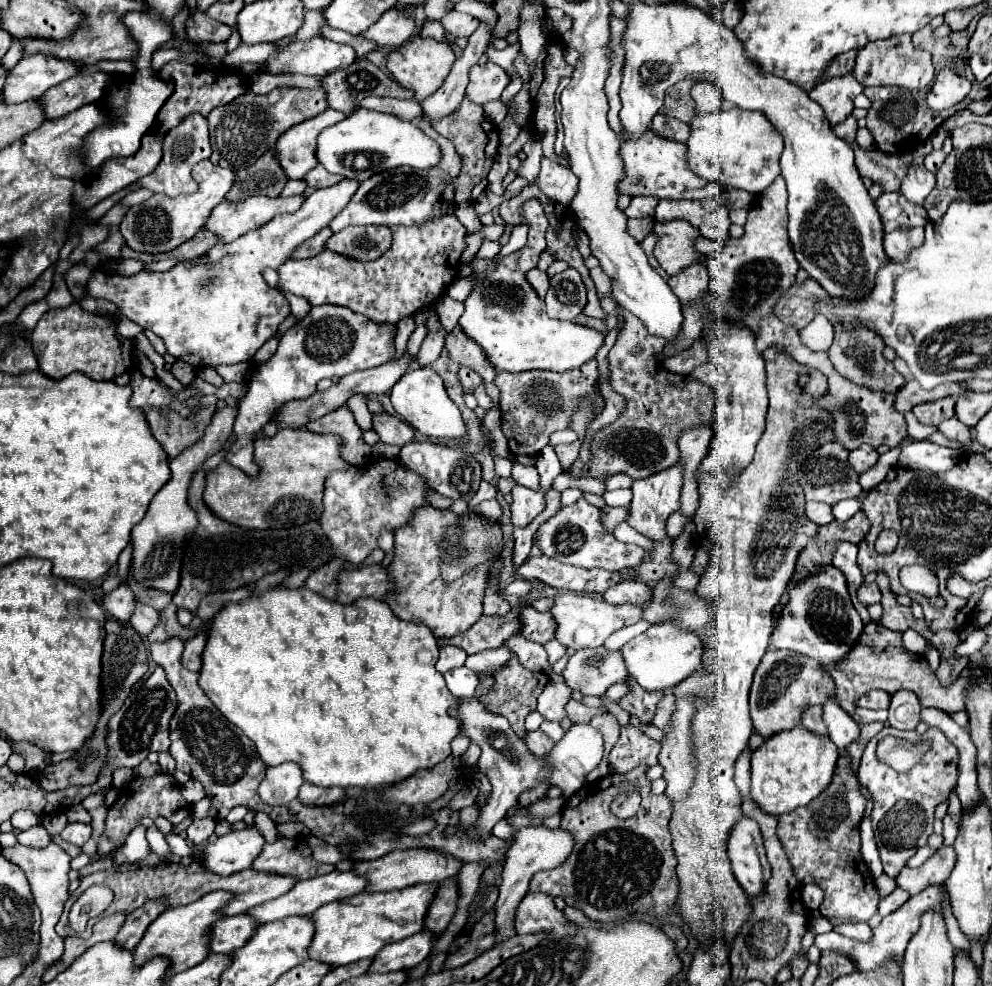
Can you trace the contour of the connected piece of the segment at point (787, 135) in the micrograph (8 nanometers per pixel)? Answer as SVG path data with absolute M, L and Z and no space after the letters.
M642 1L634 3L630 9L632 13L626 21L628 29L624 33L626 63L622 69L622 87L620 87L620 99L622 99L620 123L624 127L624 141L638 139L640 135L644 135L644 131L650 129L654 115L664 103L664 91L686 77L718 83L723 98L740 109L764 111L766 117L772 121L772 125L784 137L784 153L780 157L780 169L788 187L788 215L790 215L788 233L800 267L804 267L808 275L816 279L834 299L844 299L852 303L870 295L876 271L884 267L884 263L888 263L888 255L884 253L882 247L884 241L882 221L856 169L854 151L846 141L838 139L832 133L822 107L794 83L788 83L786 79L776 77L772 73L760 71L756 67L756 61L746 59L744 45L740 43L740 39L736 39L734 31L724 27L722 23L716 23L700 9L684 3L646 5Z

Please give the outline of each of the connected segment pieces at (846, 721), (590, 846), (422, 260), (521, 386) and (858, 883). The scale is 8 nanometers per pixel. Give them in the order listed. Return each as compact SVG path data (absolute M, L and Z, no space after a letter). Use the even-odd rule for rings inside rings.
M828 701L824 705L824 715L822 715L826 727L828 727L828 737L830 741L842 751L848 743L852 743L858 735L860 729L854 723L854 719L836 703L836 701Z
M634 767L630 773L610 773L608 777L584 785L576 795L572 795L562 811L562 829L570 831L576 839L572 855L552 871L540 871L530 881L530 891L542 891L552 897L562 897L566 905L580 909L588 919L602 921L602 923L618 923L626 919L634 911L654 911L658 919L672 911L678 895L678 877L676 877L676 857L670 845L668 821L672 813L672 803L668 803L668 795L654 795L651 782L646 777L646 767ZM636 779L642 793L642 805L632 819L618 819L610 813L608 805L618 791L626 787L626 781Z
M442 215L434 219L432 223L424 225L394 225L392 227L392 247L376 261L358 261L344 257L340 253L324 249L320 255L310 257L310 259L288 259L280 269L280 291L290 291L294 295L306 297L312 305L324 305L324 303L334 303L334 305L344 305L356 313L366 315L368 319L376 323L396 323L404 317L414 315L420 307L430 309L440 303L446 287L456 279L458 269L460 269L460 257L462 251L466 249L466 229L458 221L456 215Z
M596 359L588 361L580 369L572 369L566 373L554 373L554 371L506 373L506 371L500 371L494 379L494 385L500 389L500 395L502 395L500 399L502 431L508 439L510 453L536 457L548 445L550 433L570 427L574 413L578 413L580 397L588 397L592 401L594 417L600 415L604 411L604 399L598 397L596 381L598 381Z
M846 751L840 753L832 783L808 807L798 807L792 813L778 817L778 837L804 883L816 883L824 889L820 913L836 927L842 923L866 923L878 907L878 891L874 879L860 857L860 819L866 807L866 797L860 793L860 783L852 769L852 759Z

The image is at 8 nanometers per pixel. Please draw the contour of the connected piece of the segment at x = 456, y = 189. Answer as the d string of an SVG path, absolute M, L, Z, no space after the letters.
M466 97L462 101L462 105L454 113L450 113L450 115L438 119L438 121L432 121L432 127L442 137L452 141L452 145L456 147L456 153L462 159L462 171L460 171L458 179L452 181L444 189L442 199L446 199L446 203L450 203L450 205L474 203L486 191L486 187L488 187L486 175L488 175L488 171L492 167L494 155L496 155L496 149L498 149L498 127L484 117L482 105L476 105L470 99L466 99Z

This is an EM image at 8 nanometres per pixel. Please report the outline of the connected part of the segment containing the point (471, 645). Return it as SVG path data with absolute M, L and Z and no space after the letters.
M518 603L516 607L512 607L508 611L508 615L502 617L482 617L480 621L476 621L466 633L450 637L450 639L438 639L440 645L456 645L462 647L468 655L472 653L480 653L484 649L496 649L500 645L504 645L510 637L518 635L522 629L520 623L520 613L528 603Z

